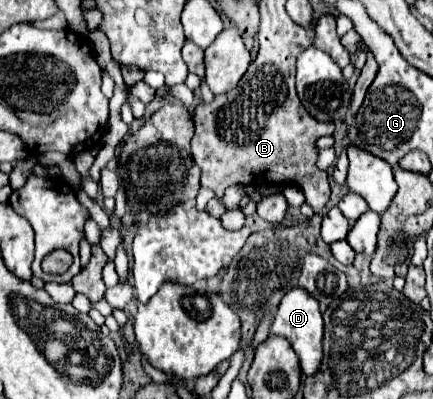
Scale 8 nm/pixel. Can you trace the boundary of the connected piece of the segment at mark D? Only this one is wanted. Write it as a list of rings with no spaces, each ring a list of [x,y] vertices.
[[[293,288],[281,298],[281,304],[279,304],[273,324],[271,324],[271,334],[285,336],[291,342],[295,354],[299,356],[299,364],[301,364],[301,370],[305,376],[311,376],[313,372],[317,372],[321,356],[323,356],[323,344],[321,344],[323,318],[321,318],[319,302],[305,288]]]

